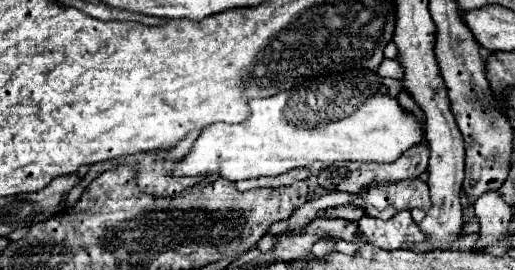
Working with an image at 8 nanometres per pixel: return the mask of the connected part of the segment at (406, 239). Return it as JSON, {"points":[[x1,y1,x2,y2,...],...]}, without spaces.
{"points":[[401,210,389,220,363,216,357,222,357,226,359,226,357,238,351,242,339,240,337,252,355,254,363,244,371,244,385,250,395,250,395,248,407,248,411,244,421,242,421,230,417,230,417,224,413,222,409,210]]}

